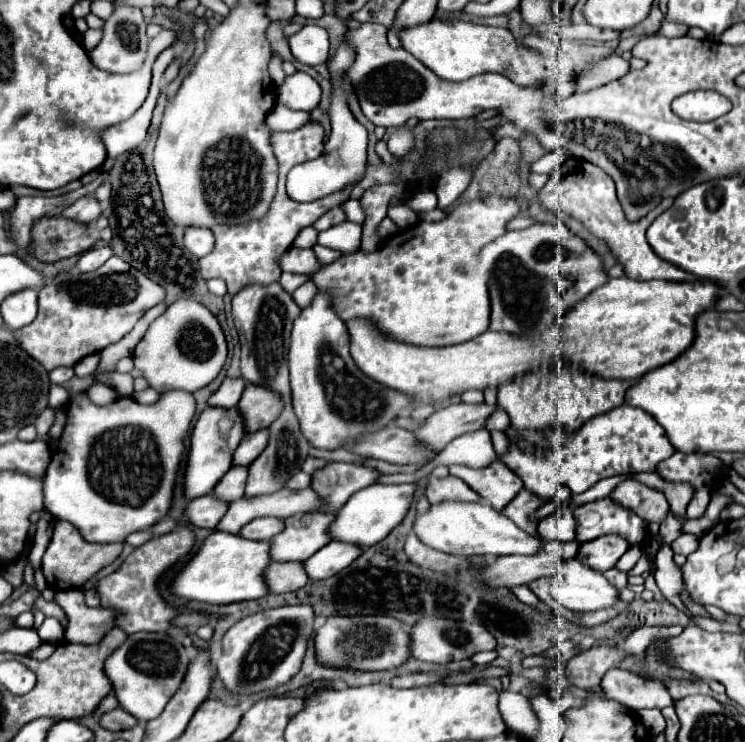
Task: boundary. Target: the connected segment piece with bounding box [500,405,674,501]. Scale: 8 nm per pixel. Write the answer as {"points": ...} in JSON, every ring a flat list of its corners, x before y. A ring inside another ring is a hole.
{"points":[[620,405,600,417,588,419,576,433,562,429,532,429,526,433,516,431,514,427,508,427,504,433,510,439,510,447,500,455,500,461,524,481,528,491,536,493,544,501,554,497,560,485,566,485,572,494,580,494,604,477,654,471,660,461,674,453,662,425,650,413,630,405],[516,439,524,441,528,447,522,449,514,443]]}

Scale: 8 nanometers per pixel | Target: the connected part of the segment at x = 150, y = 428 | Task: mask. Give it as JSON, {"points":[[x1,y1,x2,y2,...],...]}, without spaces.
{"points":[[168,391,160,395,160,401,154,405,140,405,138,401,124,397,124,399,116,399,114,403,106,405,106,407,98,407,94,405,86,393,76,393,70,395,70,401,66,407,58,407,56,411,56,421,50,429,50,449,52,449,52,463,44,475,44,507,54,515,54,519,64,519,68,523,72,523,80,535,88,541,88,543,112,543,112,541,120,541,124,543,124,539,134,533,134,531,144,531,150,529,154,523,158,523,172,507,172,497,174,497,174,485,176,485,176,477,178,477,178,469,182,463,182,455,184,455,184,437,188,435,192,417,196,413,196,401,192,397,192,393,184,393,184,391]]}

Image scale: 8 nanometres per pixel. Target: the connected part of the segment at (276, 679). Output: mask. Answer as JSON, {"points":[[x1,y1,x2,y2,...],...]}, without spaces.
{"points":[[310,605,268,609,234,623,222,639,222,655,216,661,218,677,226,691,234,695,254,695,288,683,300,671,308,639,312,637,312,625,314,613]]}

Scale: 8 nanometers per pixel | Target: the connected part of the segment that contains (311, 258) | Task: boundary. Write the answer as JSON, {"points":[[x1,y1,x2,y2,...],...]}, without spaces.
{"points":[[296,247,286,249,282,259,278,259,278,265,282,267,282,271,300,273,306,277,312,277,320,269,320,263,312,249,296,249]]}

